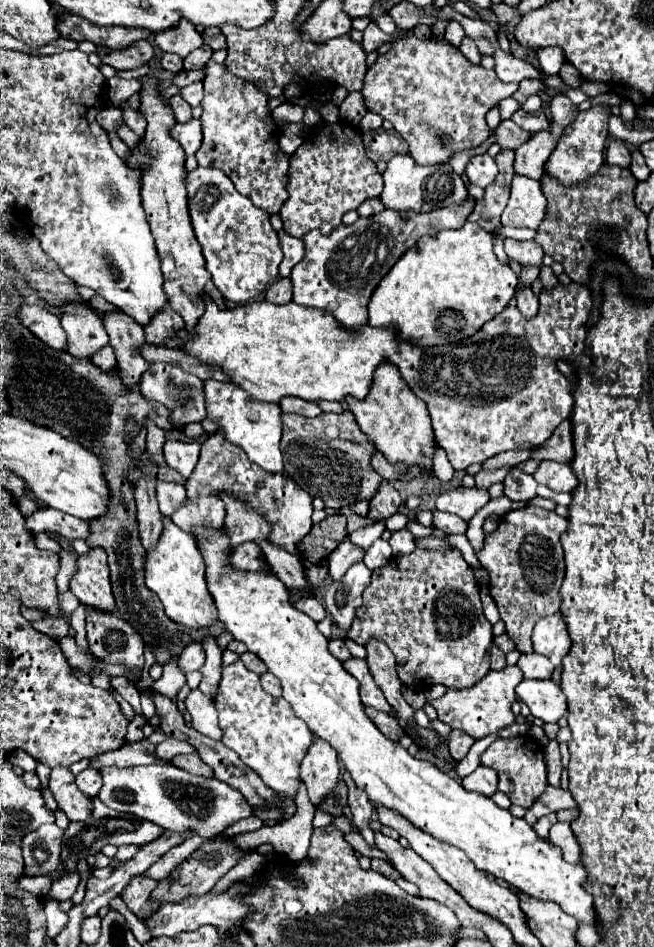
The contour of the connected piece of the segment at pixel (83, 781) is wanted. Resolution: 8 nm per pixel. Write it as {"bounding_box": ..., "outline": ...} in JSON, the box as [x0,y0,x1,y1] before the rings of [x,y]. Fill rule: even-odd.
{"bounding_box":[76,768,100,798],"outline":[[[86,768],[76,776],[76,786],[90,798],[98,796],[100,792],[100,772],[94,768]]]}

